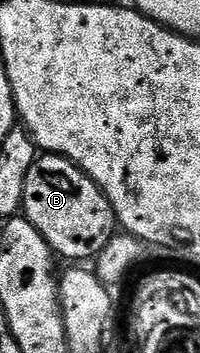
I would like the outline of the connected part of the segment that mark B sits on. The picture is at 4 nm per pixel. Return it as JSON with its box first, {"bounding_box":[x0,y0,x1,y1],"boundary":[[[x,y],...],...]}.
{"bounding_box":[22,155,117,262],"boundary":[[[40,155],[29,166],[29,175],[25,177],[25,194],[23,195],[22,215],[33,225],[37,232],[45,238],[56,257],[63,256],[67,262],[87,262],[98,257],[101,250],[117,232],[117,217],[111,209],[111,204],[105,198],[105,194],[95,185],[90,178],[81,171],[76,164],[71,163],[64,156]]]}

